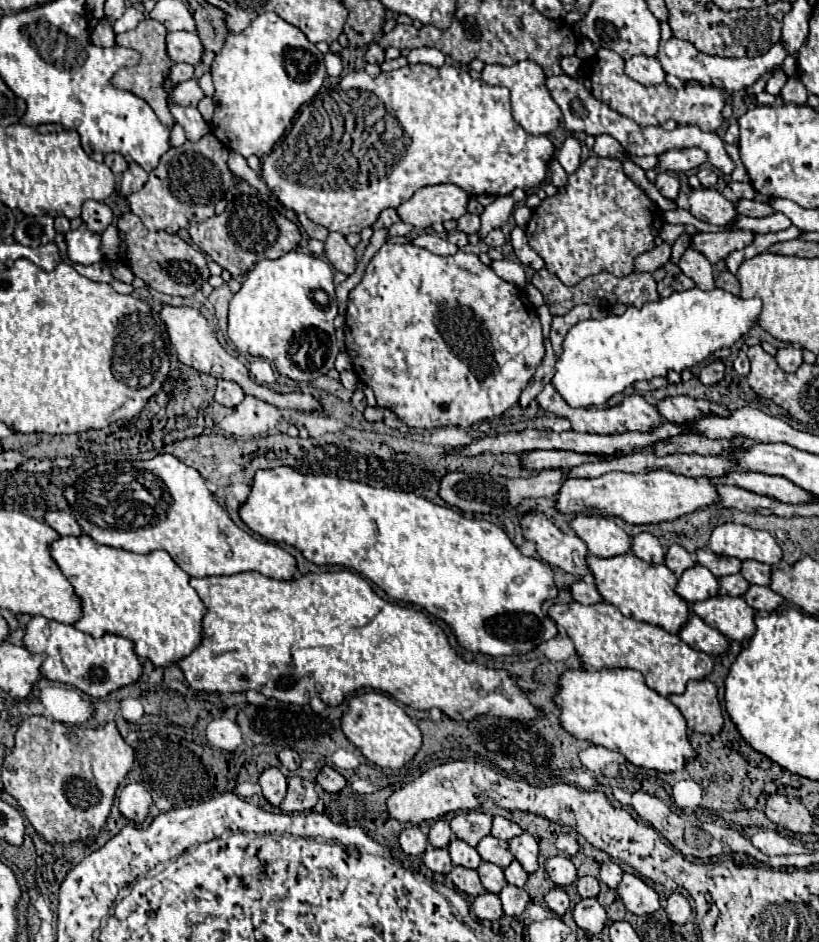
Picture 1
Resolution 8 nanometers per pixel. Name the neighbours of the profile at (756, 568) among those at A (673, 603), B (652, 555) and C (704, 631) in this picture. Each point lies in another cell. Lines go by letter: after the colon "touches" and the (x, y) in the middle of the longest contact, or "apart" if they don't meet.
A: apart
B: apart
C: apart

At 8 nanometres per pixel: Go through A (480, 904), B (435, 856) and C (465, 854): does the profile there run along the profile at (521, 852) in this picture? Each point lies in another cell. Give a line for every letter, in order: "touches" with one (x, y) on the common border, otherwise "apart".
A: apart
B: apart
C: apart

